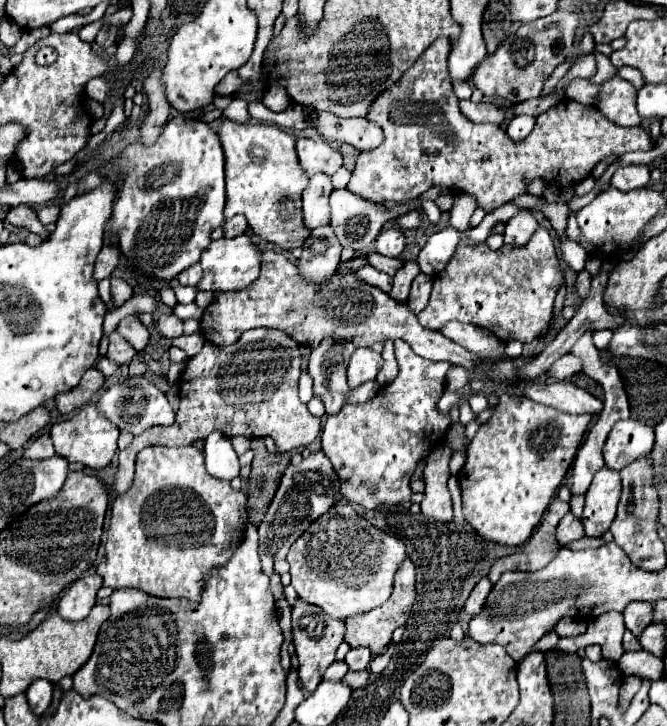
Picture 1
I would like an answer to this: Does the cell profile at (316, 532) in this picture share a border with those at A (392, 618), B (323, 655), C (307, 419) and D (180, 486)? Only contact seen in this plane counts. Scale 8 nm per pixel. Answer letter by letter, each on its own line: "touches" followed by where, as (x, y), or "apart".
A: touches (385, 600)
B: touches (320, 608)
C: apart
D: apart

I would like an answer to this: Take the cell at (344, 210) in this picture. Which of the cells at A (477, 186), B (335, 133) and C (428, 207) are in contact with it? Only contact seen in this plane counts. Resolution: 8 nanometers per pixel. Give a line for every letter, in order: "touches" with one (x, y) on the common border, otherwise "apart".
A: touches (355, 193)
B: apart
C: apart

